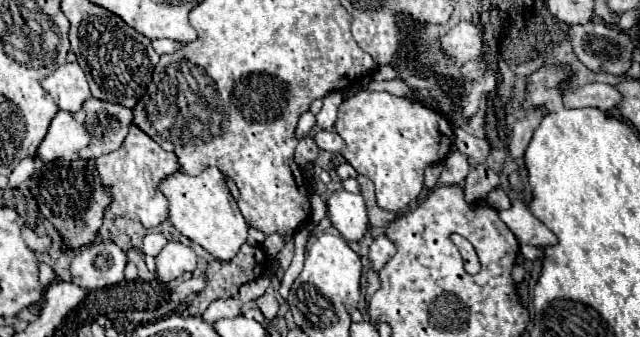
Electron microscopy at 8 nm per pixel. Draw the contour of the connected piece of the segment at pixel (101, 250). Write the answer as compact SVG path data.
M100 242L82 248L70 262L72 284L84 290L98 290L122 282L126 254L114 242Z

